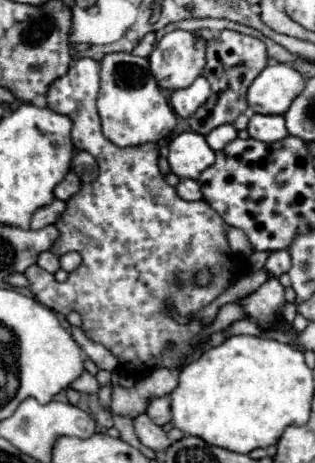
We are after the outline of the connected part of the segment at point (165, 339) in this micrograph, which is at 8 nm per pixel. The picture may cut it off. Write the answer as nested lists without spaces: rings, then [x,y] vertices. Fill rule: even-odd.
[[[84,57],[84,59],[76,59],[70,65],[68,73],[64,77],[58,77],[46,93],[48,109],[68,115],[72,119],[72,143],[78,149],[88,151],[96,157],[98,177],[92,183],[84,183],[82,189],[66,201],[68,207],[56,223],[60,237],[54,243],[52,251],[56,255],[64,255],[68,251],[80,251],[82,265],[76,271],[72,271],[64,283],[58,283],[52,273],[40,269],[38,265],[30,265],[24,271],[28,279],[28,289],[34,293],[36,299],[40,293],[38,301],[56,313],[66,311],[68,315],[70,311],[78,311],[82,315],[82,329],[88,335],[88,339],[104,345],[110,353],[118,353],[114,357],[120,361],[122,371],[130,375],[146,375],[158,367],[180,369],[198,345],[202,349],[208,347],[210,339],[200,337],[200,333],[208,325],[202,323],[200,319],[192,319],[186,325],[174,323],[172,317],[164,315],[162,307],[166,303],[172,303],[180,315],[192,317],[196,311],[210,305],[230,285],[234,285],[238,277],[246,275],[248,269],[244,261],[236,253],[232,253],[228,245],[226,233],[230,225],[206,201],[178,199],[174,187],[170,187],[164,181],[158,169],[160,153],[156,143],[144,143],[138,147],[118,147],[104,137],[100,129],[100,117],[96,111],[98,89],[100,89],[100,63],[90,57]],[[140,261],[144,261],[144,293],[140,293],[142,277],[140,277],[140,265],[136,265]],[[204,267],[212,269],[214,273],[212,283],[206,287],[192,285],[192,275]]]

